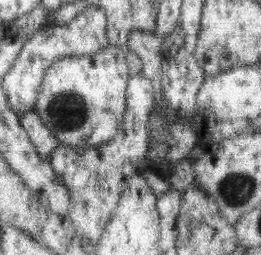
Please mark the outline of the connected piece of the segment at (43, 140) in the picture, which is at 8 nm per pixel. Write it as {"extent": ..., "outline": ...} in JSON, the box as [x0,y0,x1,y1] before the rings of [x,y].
{"extent":[19,110,60,163],"outline":[[[29,110],[19,117],[21,127],[26,131],[31,143],[35,146],[38,157],[51,163],[51,153],[60,145],[60,141],[47,127],[43,125],[41,118]]]}

